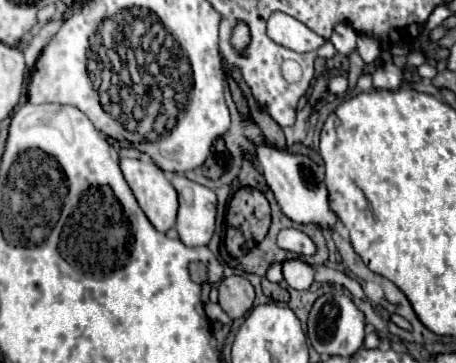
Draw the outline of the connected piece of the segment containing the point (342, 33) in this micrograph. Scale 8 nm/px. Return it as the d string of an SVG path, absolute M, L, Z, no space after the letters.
M339 24L333 30L331 42L337 48L337 52L343 54L343 56L349 56L351 52L357 50L357 34L355 34L355 30L349 24Z

